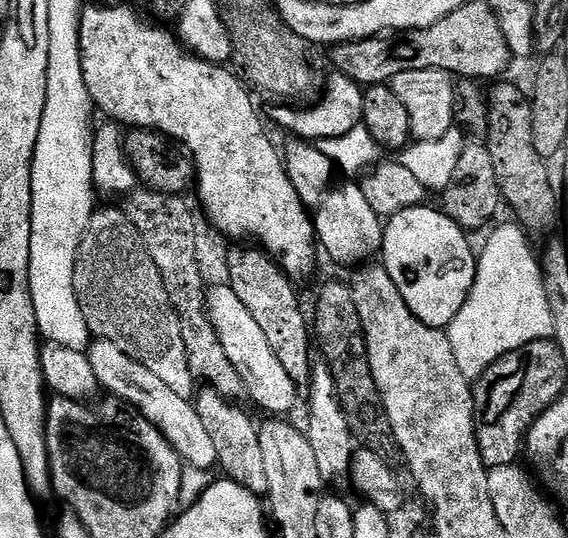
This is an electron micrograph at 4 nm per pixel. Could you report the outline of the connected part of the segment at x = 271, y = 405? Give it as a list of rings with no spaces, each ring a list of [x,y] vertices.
[[[221,282],[217,288],[209,287],[208,294],[208,316],[212,320],[214,330],[222,342],[222,350],[226,350],[226,356],[238,370],[242,378],[247,395],[252,395],[253,400],[260,408],[272,412],[268,414],[286,414],[296,404],[296,392],[298,386],[286,374],[286,369],[282,362],[270,350],[270,342],[266,342],[266,334],[258,327],[258,322],[254,322],[250,310],[246,310],[246,305],[238,294],[227,283]]]

